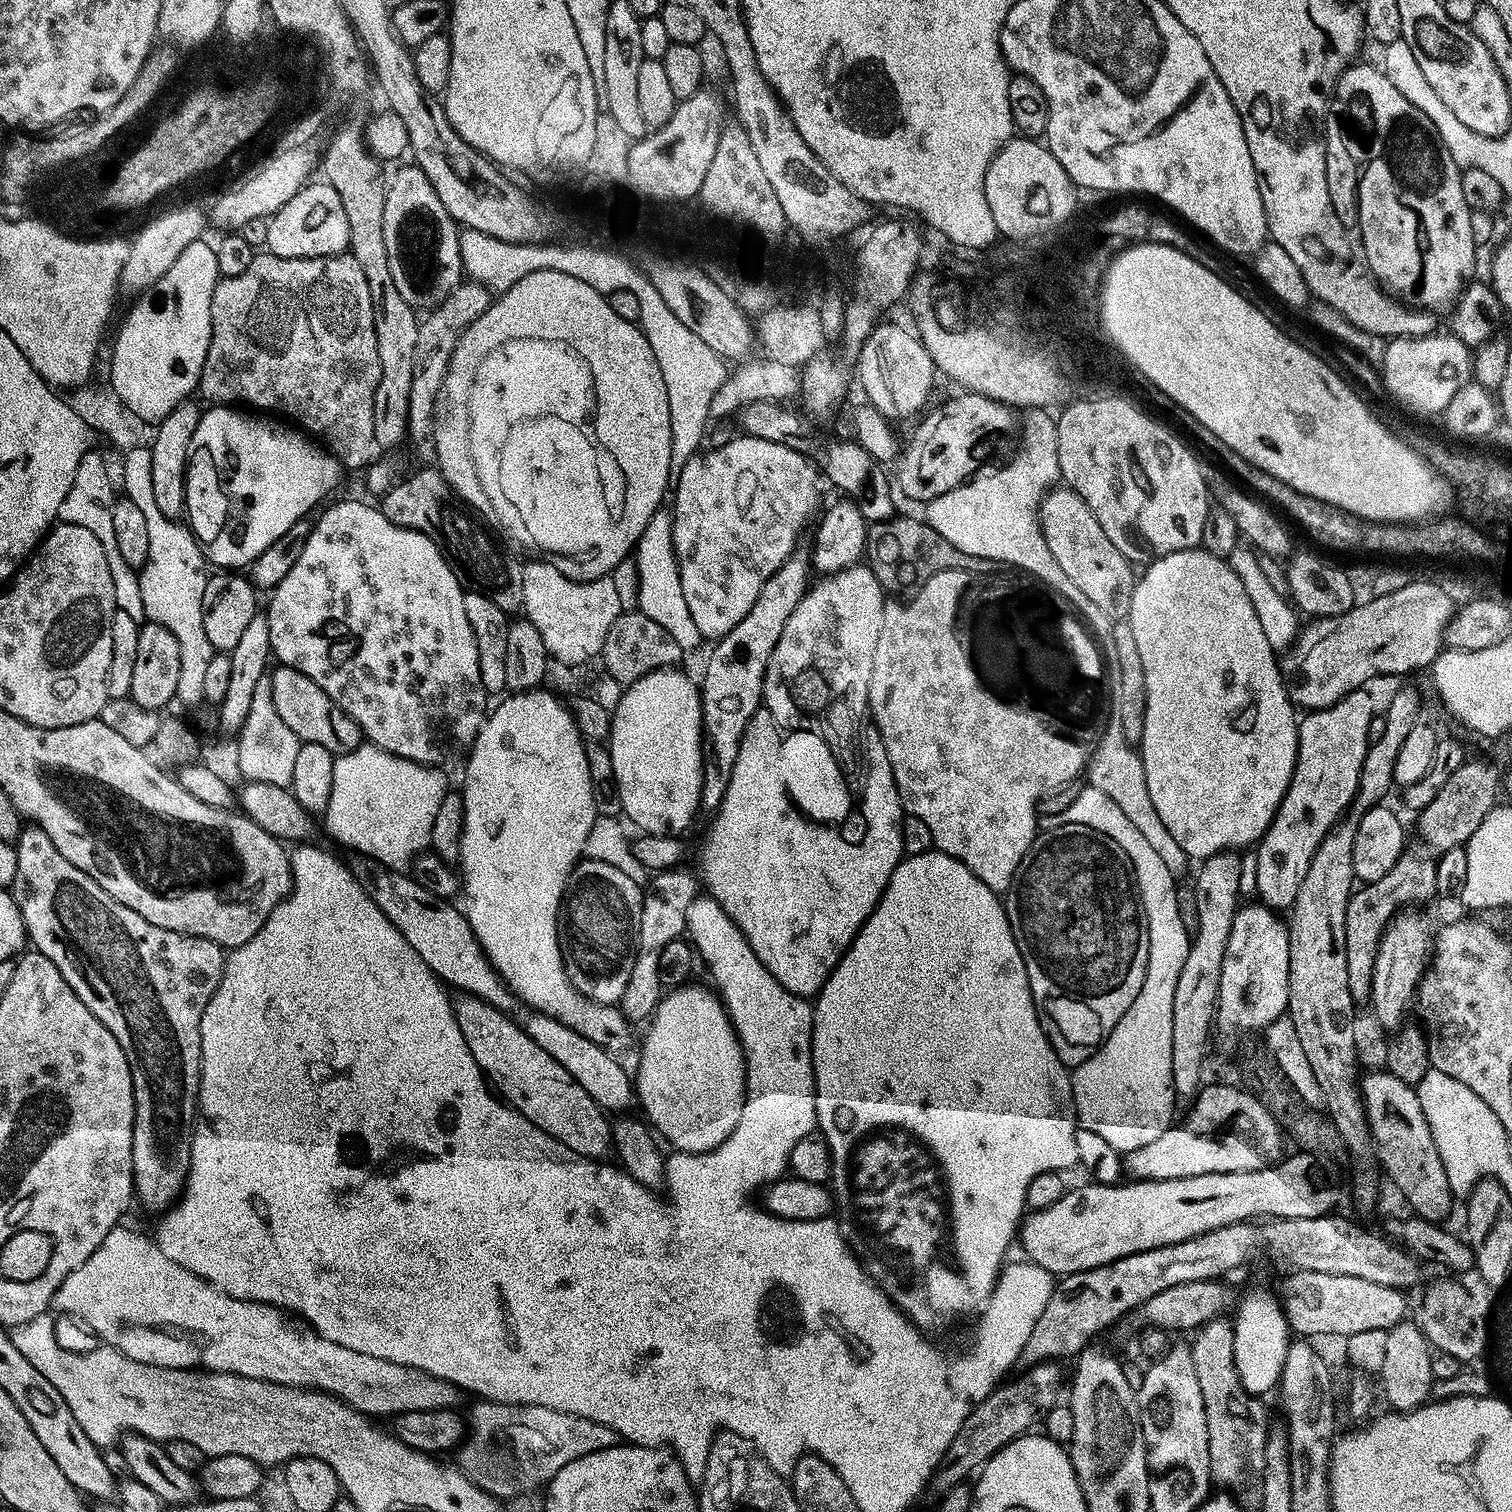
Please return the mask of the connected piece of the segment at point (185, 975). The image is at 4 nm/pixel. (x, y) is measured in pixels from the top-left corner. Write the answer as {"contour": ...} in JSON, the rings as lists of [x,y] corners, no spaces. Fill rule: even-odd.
{"contour":[[[25,827],[15,845],[18,874],[14,874],[14,882],[10,891],[24,919],[24,930],[31,947],[35,951],[41,952],[46,958],[50,958],[50,962],[54,962],[54,966],[58,966],[58,974],[62,974],[62,978],[66,978],[66,982],[72,987],[74,994],[78,994],[78,998],[82,998],[86,1010],[90,1010],[90,1014],[94,1014],[94,1018],[98,1022],[102,1022],[106,1026],[106,1030],[110,1030],[110,1034],[114,1034],[114,1038],[118,1038],[118,1042],[126,1054],[132,1075],[134,1106],[136,1107],[134,1138],[132,1139],[134,1192],[138,1200],[141,1200],[150,1211],[156,1212],[155,1214],[163,1213],[180,1199],[184,1186],[188,1182],[188,1171],[192,1161],[192,1133],[198,1119],[198,1101],[200,1099],[202,1014],[206,1010],[210,998],[214,998],[224,977],[225,949],[212,940],[187,936],[181,932],[166,930],[162,926],[154,926],[150,922],[146,922],[146,918],[142,918],[142,914],[134,914],[134,910],[130,910],[130,906],[122,906],[122,902],[118,902],[110,894],[106,894],[106,890],[102,890],[102,886],[98,886],[98,882],[94,882],[94,878],[90,878],[90,874],[78,870],[78,866],[74,866],[74,862],[66,862],[66,858],[62,858],[62,854],[58,854],[58,846],[54,846],[54,842],[38,827]]]}

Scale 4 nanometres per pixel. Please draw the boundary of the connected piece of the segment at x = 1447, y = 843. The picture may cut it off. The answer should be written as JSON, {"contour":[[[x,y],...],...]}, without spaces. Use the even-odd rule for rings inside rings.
{"contour":[[[1465,759],[1464,764],[1458,766],[1454,774],[1450,774],[1442,790],[1438,790],[1434,802],[1418,812],[1419,839],[1436,854],[1467,845],[1474,830],[1482,826],[1482,818],[1486,818],[1486,814],[1490,814],[1490,810],[1497,807],[1496,792],[1498,796],[1501,788],[1502,772],[1499,767],[1495,768],[1488,760]]]}

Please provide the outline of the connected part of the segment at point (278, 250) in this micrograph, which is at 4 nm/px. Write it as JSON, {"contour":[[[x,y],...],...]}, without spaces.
{"contour":[[[327,182],[314,183],[306,183],[268,220],[267,251],[282,258],[322,258],[349,251],[350,222],[346,222],[346,210],[342,210],[338,190]]]}

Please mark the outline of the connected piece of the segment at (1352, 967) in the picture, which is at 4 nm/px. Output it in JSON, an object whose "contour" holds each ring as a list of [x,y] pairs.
{"contour":[[[1409,843],[1403,854],[1394,862],[1394,870],[1386,874],[1386,878],[1378,878],[1378,882],[1370,882],[1357,887],[1346,906],[1346,978],[1350,978],[1350,994],[1357,1002],[1367,1001],[1372,995],[1372,979],[1374,978],[1374,962],[1378,958],[1378,946],[1389,924],[1396,919],[1401,910],[1413,906],[1424,906],[1428,899],[1436,896],[1436,860],[1433,853],[1423,843]]]}

